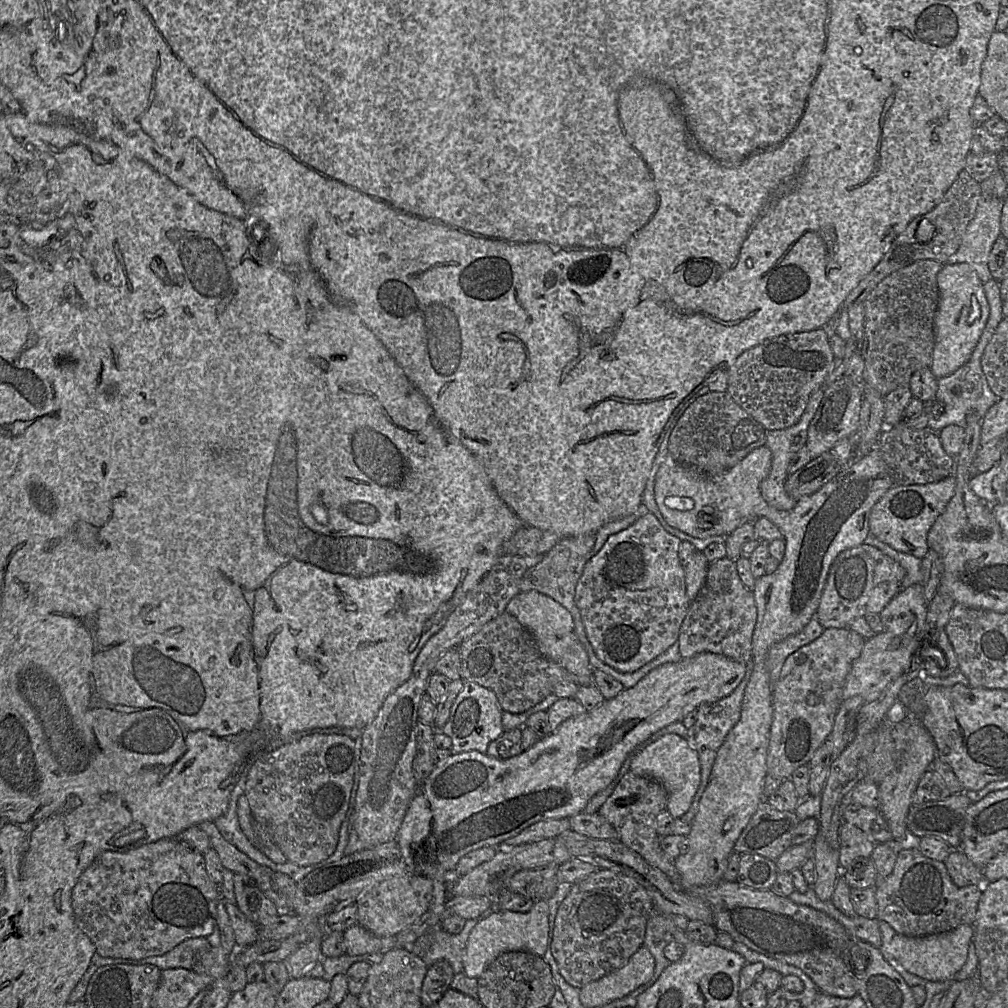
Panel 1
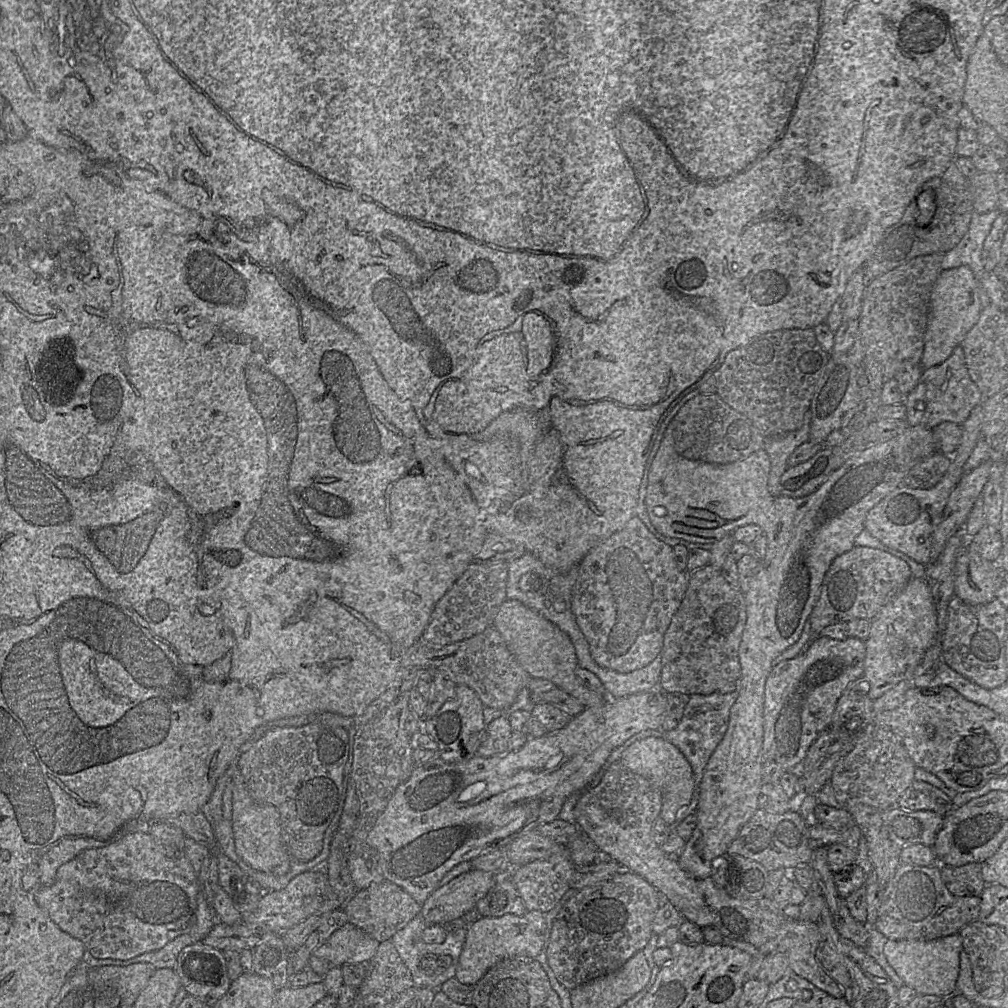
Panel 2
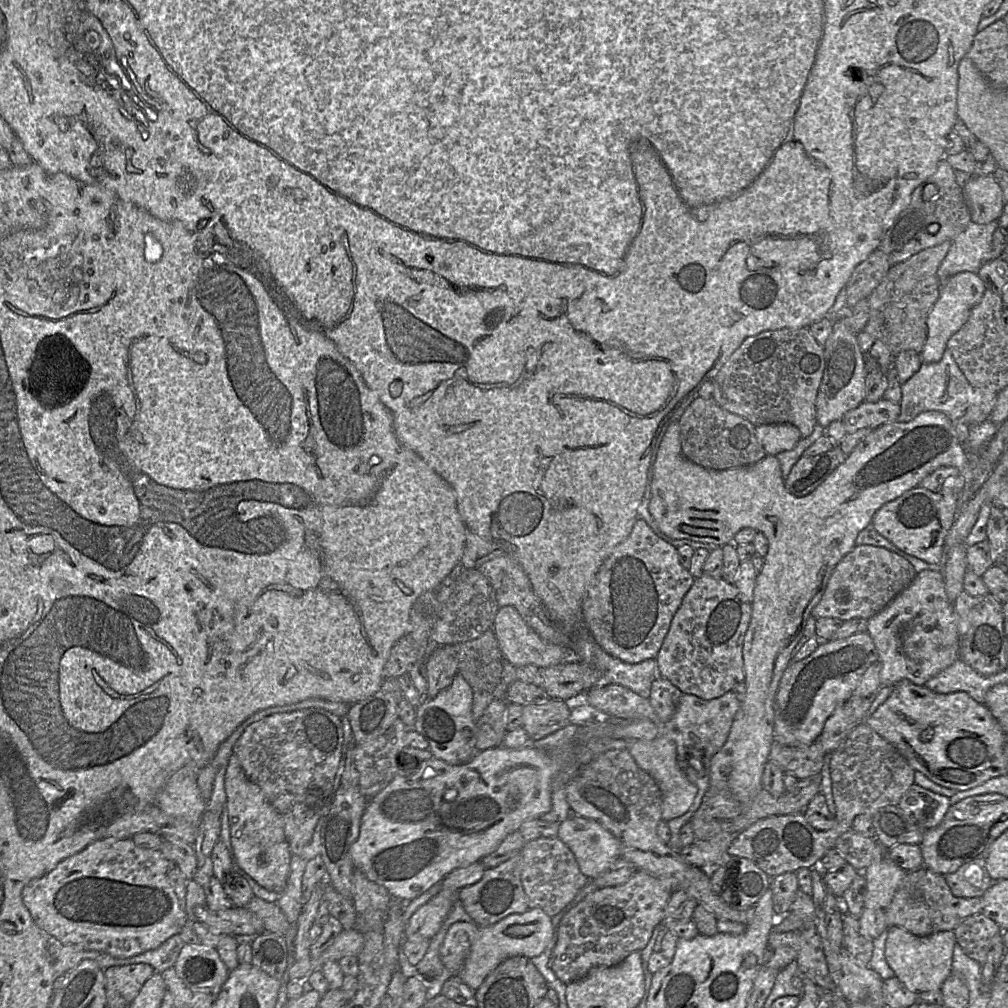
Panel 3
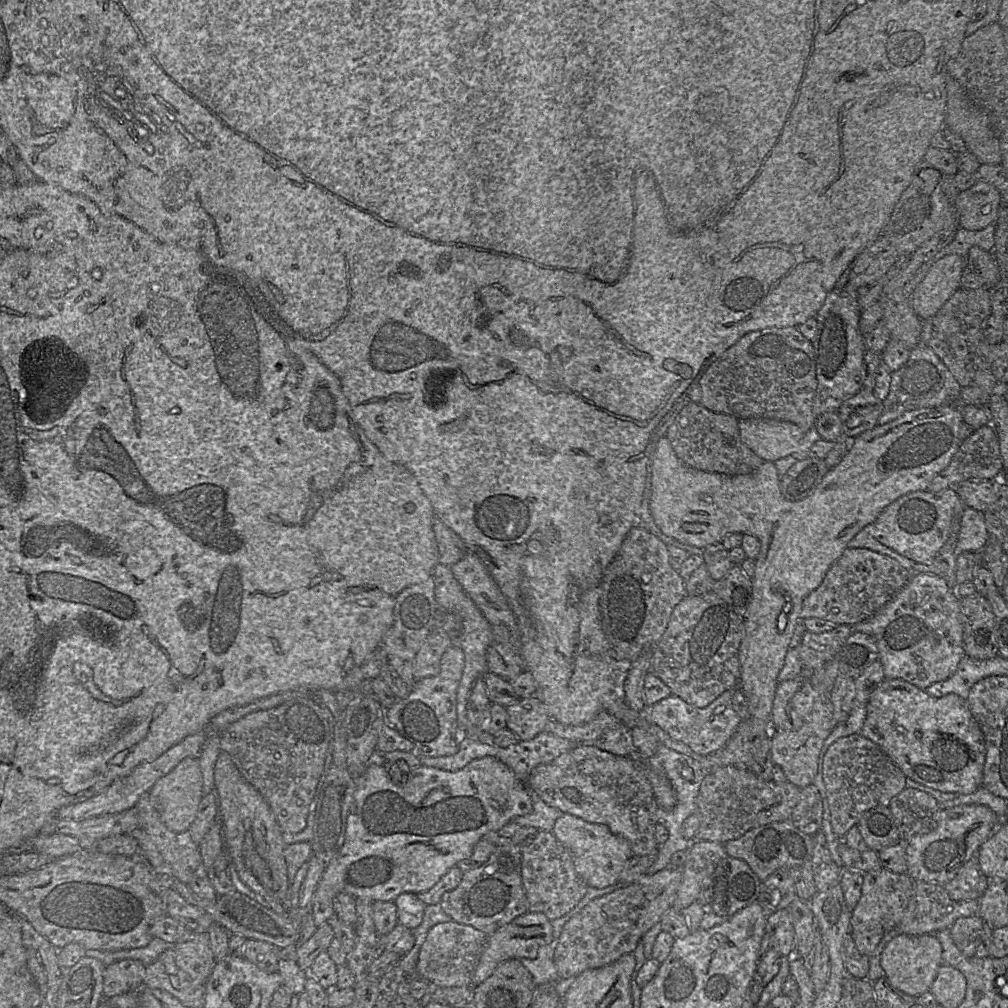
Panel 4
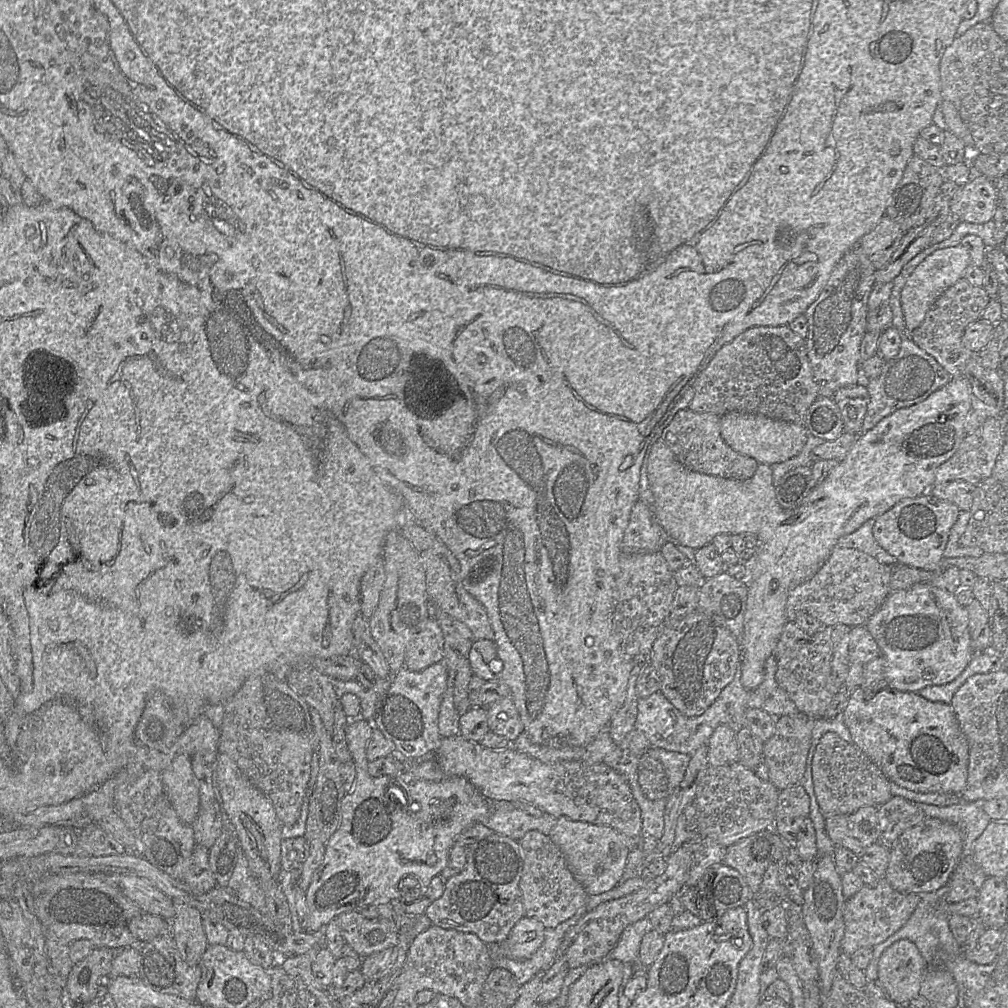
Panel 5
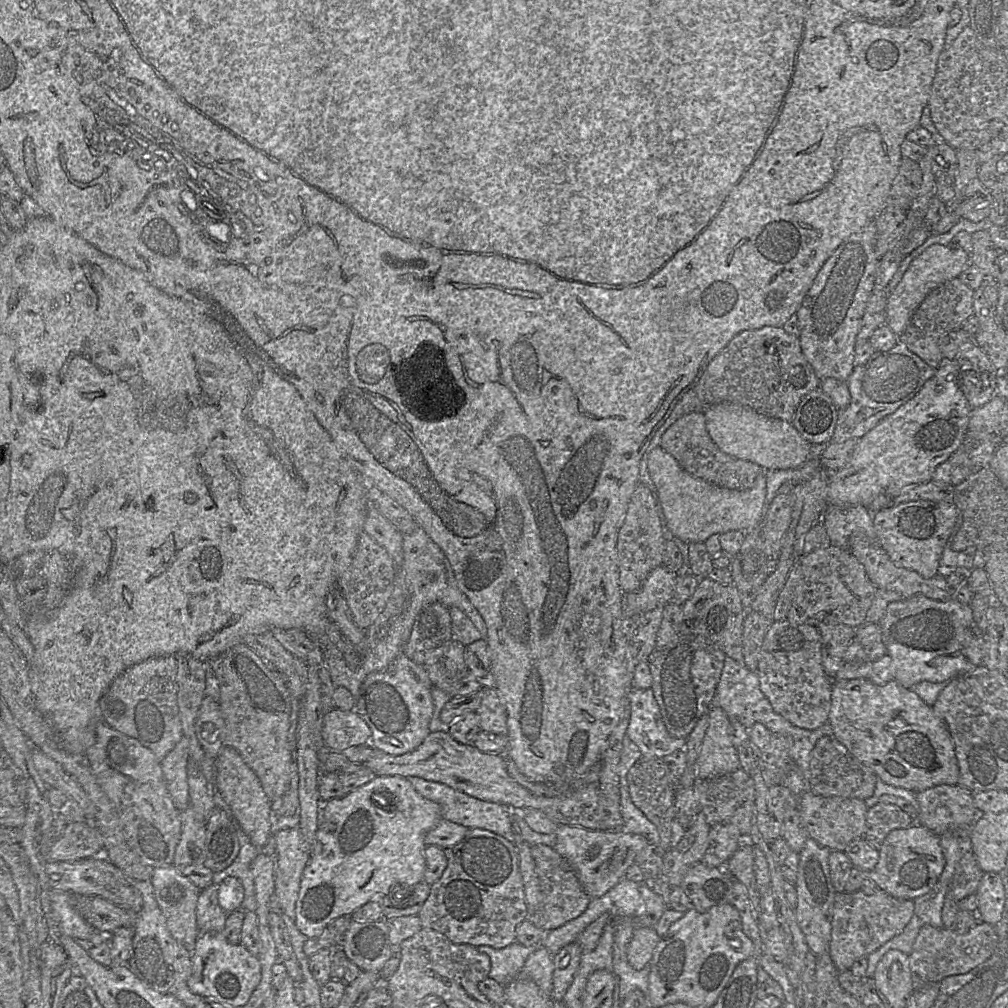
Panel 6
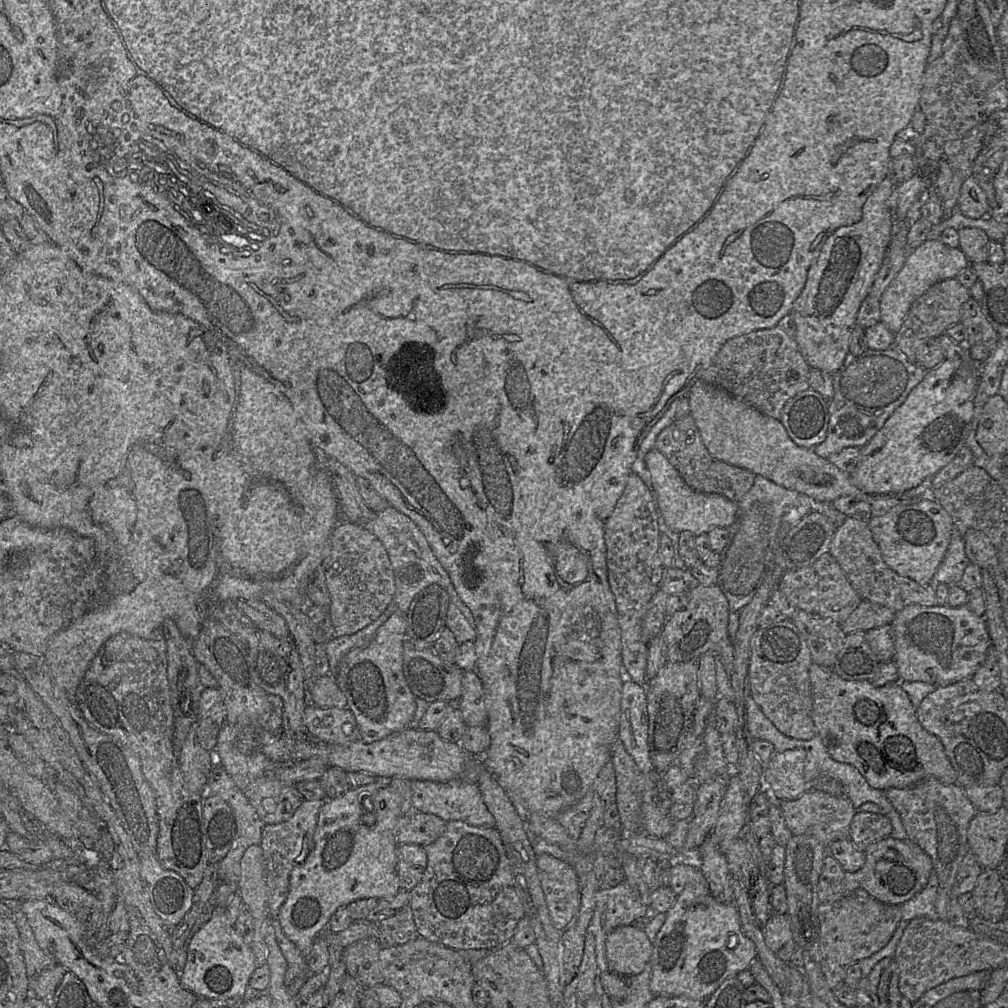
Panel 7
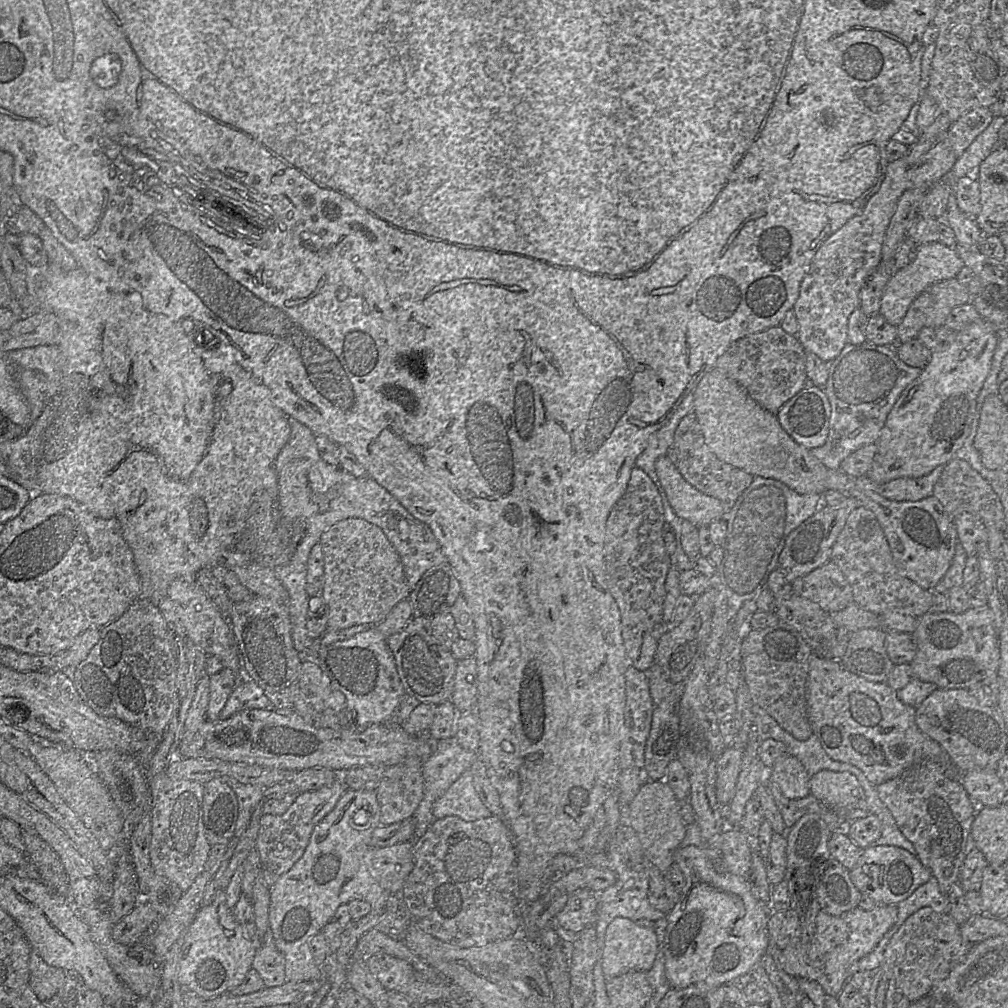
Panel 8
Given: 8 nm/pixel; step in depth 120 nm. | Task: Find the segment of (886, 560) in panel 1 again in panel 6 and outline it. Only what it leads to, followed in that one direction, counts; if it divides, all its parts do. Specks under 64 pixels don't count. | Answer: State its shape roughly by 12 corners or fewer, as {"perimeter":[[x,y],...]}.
{"perimeter":[[848,549],[797,558],[774,621],[857,628],[876,589]]}

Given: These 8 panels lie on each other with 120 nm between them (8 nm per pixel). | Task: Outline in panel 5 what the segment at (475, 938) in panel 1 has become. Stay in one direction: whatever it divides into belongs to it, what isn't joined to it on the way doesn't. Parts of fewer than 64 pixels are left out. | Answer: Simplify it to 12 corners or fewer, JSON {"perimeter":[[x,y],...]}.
{"perimeter":[[524,916],[494,955],[530,958],[542,945],[542,922]]}

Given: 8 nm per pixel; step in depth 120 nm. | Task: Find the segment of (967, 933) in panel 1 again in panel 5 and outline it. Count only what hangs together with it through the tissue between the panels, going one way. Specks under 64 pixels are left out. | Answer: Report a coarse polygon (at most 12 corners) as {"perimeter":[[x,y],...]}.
{"perimeter":[[901,939],[881,954],[878,980],[893,1000],[919,995],[929,968]]}

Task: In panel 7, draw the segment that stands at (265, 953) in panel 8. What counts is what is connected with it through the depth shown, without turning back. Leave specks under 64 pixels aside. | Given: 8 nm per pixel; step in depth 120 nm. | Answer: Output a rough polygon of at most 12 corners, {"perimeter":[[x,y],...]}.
{"perimeter":[[278,920],[272,925],[287,962],[288,987],[310,975],[306,957],[285,935]]}

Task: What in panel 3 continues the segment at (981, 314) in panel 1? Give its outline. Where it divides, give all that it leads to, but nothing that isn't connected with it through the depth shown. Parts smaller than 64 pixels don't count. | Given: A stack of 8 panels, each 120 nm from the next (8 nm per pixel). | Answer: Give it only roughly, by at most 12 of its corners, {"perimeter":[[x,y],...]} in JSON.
{"perimeter":[[978,274],[950,276],[927,317],[924,363],[941,360],[986,287]]}

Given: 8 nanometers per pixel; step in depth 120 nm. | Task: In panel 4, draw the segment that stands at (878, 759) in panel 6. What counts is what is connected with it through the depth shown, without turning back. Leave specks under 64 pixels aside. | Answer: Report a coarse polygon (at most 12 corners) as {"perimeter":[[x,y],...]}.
{"perimeter":[[903,679],[871,693],[860,734],[906,777],[982,786],[984,736],[962,697]]}

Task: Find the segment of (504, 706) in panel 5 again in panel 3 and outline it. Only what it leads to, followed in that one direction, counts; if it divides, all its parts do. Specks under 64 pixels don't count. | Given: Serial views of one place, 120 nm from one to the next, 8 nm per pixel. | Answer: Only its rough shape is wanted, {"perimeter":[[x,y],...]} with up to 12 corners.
{"perimeter":[[552,699],[523,706],[530,741],[570,722],[572,702]]}

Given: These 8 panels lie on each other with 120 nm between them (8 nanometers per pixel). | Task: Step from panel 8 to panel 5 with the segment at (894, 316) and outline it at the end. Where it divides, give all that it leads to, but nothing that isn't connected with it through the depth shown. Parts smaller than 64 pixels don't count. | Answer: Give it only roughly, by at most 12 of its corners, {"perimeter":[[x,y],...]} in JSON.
{"perimeter":[[961,245],[935,250],[901,291],[906,330],[970,264]]}

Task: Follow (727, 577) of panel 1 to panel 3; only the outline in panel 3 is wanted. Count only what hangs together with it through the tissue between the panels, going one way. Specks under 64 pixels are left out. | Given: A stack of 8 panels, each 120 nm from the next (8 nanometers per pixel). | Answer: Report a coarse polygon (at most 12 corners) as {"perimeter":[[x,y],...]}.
{"perimeter":[[702,573],[655,657],[683,694],[744,682],[751,603]]}

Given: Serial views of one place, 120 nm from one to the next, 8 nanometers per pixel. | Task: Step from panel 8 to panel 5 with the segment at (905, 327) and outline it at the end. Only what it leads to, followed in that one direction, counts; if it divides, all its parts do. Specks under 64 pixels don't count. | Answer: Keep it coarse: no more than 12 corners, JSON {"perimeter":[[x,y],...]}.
{"perimeter":[[961,278],[932,304],[911,340],[952,378],[979,352],[962,344],[990,297]]}

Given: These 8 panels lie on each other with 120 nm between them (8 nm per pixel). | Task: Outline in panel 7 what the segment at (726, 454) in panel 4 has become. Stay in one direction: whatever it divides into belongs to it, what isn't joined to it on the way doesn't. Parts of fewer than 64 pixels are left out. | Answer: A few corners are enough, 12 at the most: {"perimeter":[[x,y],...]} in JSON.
{"perimeter":[[694,419],[658,435],[693,490],[738,502],[756,475],[710,455]]}

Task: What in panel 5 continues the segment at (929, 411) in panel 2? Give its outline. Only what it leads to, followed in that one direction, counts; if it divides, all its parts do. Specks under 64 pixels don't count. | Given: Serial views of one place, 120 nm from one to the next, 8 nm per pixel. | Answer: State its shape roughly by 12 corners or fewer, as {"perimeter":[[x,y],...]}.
{"perimeter":[[901,333],[866,385],[861,433],[924,401],[952,377]]}

